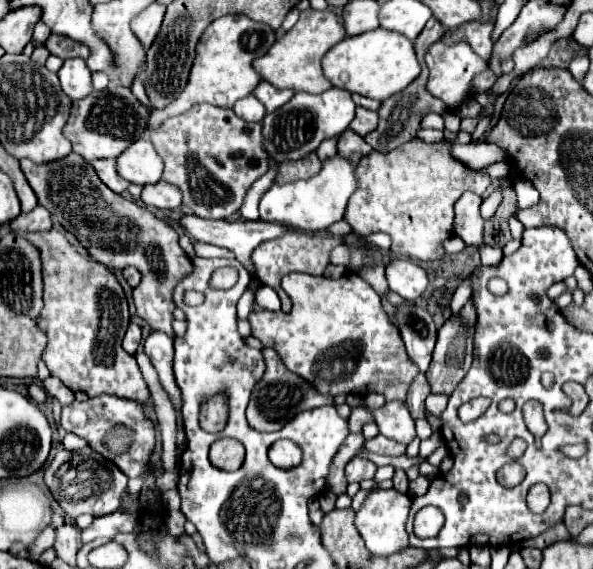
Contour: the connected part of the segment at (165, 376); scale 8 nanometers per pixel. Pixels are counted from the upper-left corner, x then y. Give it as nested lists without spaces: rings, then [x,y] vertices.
[[[152,331],[148,335],[148,339],[144,341],[144,353],[148,355],[152,367],[156,369],[162,387],[166,389],[166,393],[170,395],[172,403],[176,407],[182,405],[180,401],[180,393],[178,393],[178,385],[174,381],[174,373],[172,373],[172,355],[174,355],[174,347],[172,347],[172,339],[166,333],[158,333]]]

